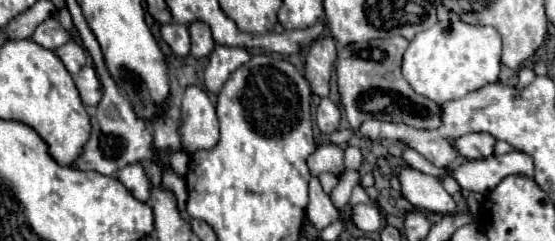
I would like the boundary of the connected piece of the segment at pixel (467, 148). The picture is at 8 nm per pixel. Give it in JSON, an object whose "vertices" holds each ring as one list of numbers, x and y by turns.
{"vertices":[[483,132,481,134,465,134,465,136,457,138,453,144,461,156,465,156,469,160,479,160,479,158,493,156,495,138,491,134,483,134]]}

